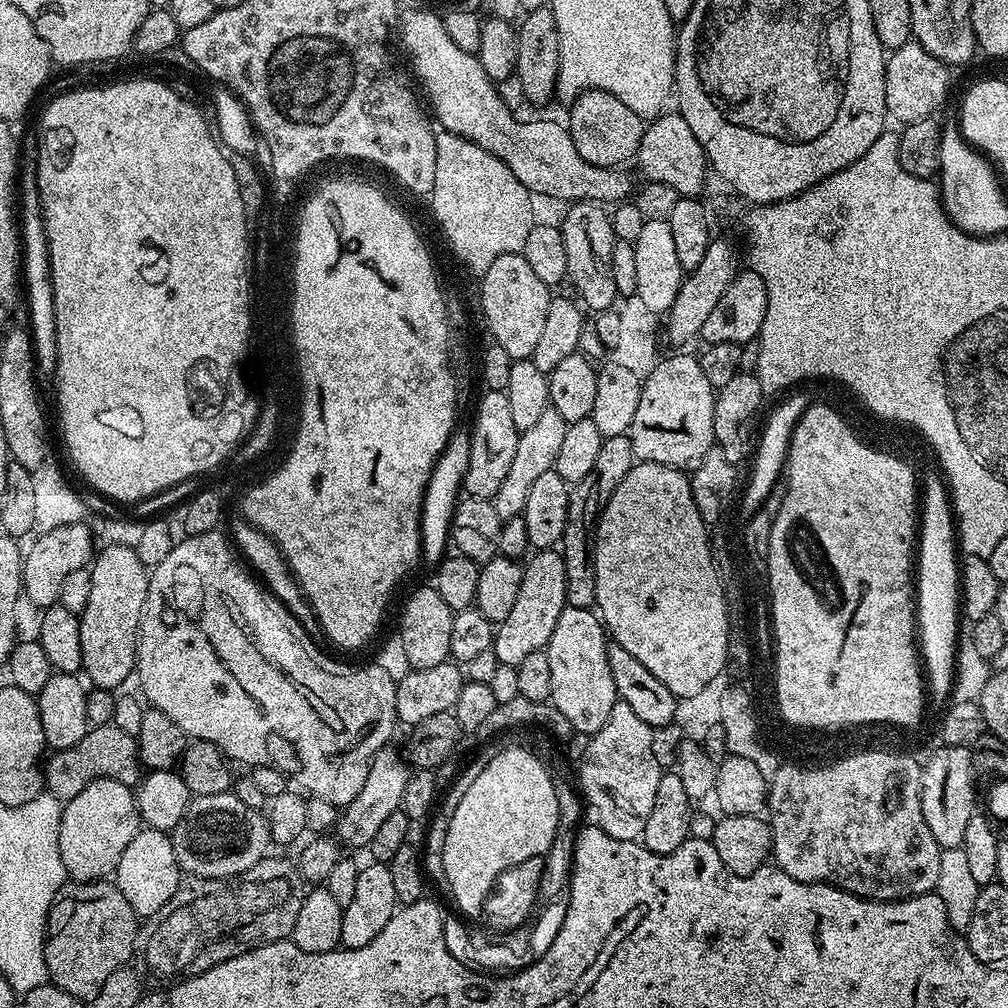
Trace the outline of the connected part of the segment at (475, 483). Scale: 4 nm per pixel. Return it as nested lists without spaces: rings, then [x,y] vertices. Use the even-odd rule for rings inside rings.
[[[488,390],[483,394],[485,396],[476,408],[476,421],[470,424],[470,466],[464,475],[463,491],[474,498],[491,500],[494,494],[498,494],[498,486],[502,486],[506,474],[510,474],[521,432],[514,426],[510,398],[506,398],[506,394],[502,390]]]

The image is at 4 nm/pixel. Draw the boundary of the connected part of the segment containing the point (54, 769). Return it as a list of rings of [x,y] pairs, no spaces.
[[[113,723],[89,727],[82,742],[74,742],[74,746],[53,751],[44,764],[44,788],[61,802],[74,798],[74,794],[78,794],[78,790],[90,782],[107,776],[129,786],[139,784],[142,779],[137,737],[118,730]]]

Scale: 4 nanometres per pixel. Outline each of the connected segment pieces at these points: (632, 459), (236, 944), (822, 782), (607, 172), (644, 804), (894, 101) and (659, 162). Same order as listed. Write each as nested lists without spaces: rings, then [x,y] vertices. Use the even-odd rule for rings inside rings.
[[[628,435],[606,436],[602,442],[602,450],[598,450],[598,459],[594,462],[594,470],[586,474],[577,484],[571,485],[568,494],[568,513],[566,514],[566,530],[562,541],[562,555],[566,566],[566,598],[567,607],[592,608],[596,603],[596,523],[600,521],[606,502],[618,490],[622,478],[630,474],[633,464],[637,463],[632,439]]]
[[[259,860],[240,876],[227,876],[207,880],[205,876],[188,876],[181,879],[174,898],[164,901],[162,910],[147,917],[138,928],[138,956],[144,959],[144,968],[152,976],[164,982],[176,982],[189,976],[200,976],[206,970],[218,966],[235,956],[246,954],[252,948],[275,940],[289,939],[298,919],[298,910],[306,891],[306,881],[300,869],[288,860]]]
[[[890,755],[860,756],[822,772],[784,768],[768,790],[772,806],[766,810],[766,819],[772,826],[771,859],[775,867],[798,882],[831,884],[865,900],[906,900],[910,896],[935,892],[942,849],[934,842],[926,818],[922,818],[916,777],[911,760]]]
[[[412,12],[405,20],[403,17],[398,28],[398,40],[400,36],[412,59],[412,72],[420,79],[419,91],[428,95],[427,107],[443,131],[466,138],[506,162],[510,174],[537,197],[615,206],[633,195],[632,180],[624,173],[625,169],[603,168],[586,162],[574,150],[574,138],[570,138],[561,121],[559,124],[556,120],[536,120],[533,124],[523,124],[516,120],[507,102],[496,93],[497,85],[482,70],[477,53],[461,52],[445,32],[443,19],[432,12]]]
[[[618,700],[606,725],[587,744],[582,764],[578,766],[578,786],[596,812],[597,827],[616,841],[641,839],[662,775],[654,758],[652,728],[630,706]]]
[[[909,42],[906,46],[895,49],[884,65],[888,116],[900,120],[901,125],[906,125],[936,114],[940,103],[948,96],[948,72],[949,65],[934,58],[934,54],[927,52],[921,44]]]
[[[676,110],[665,111],[645,127],[642,146],[638,146],[634,164],[635,167],[640,167],[645,181],[662,182],[662,186],[671,186],[680,197],[699,197],[704,183],[710,177],[709,162],[704,157],[698,138],[694,138],[694,130],[686,126],[686,118]]]

